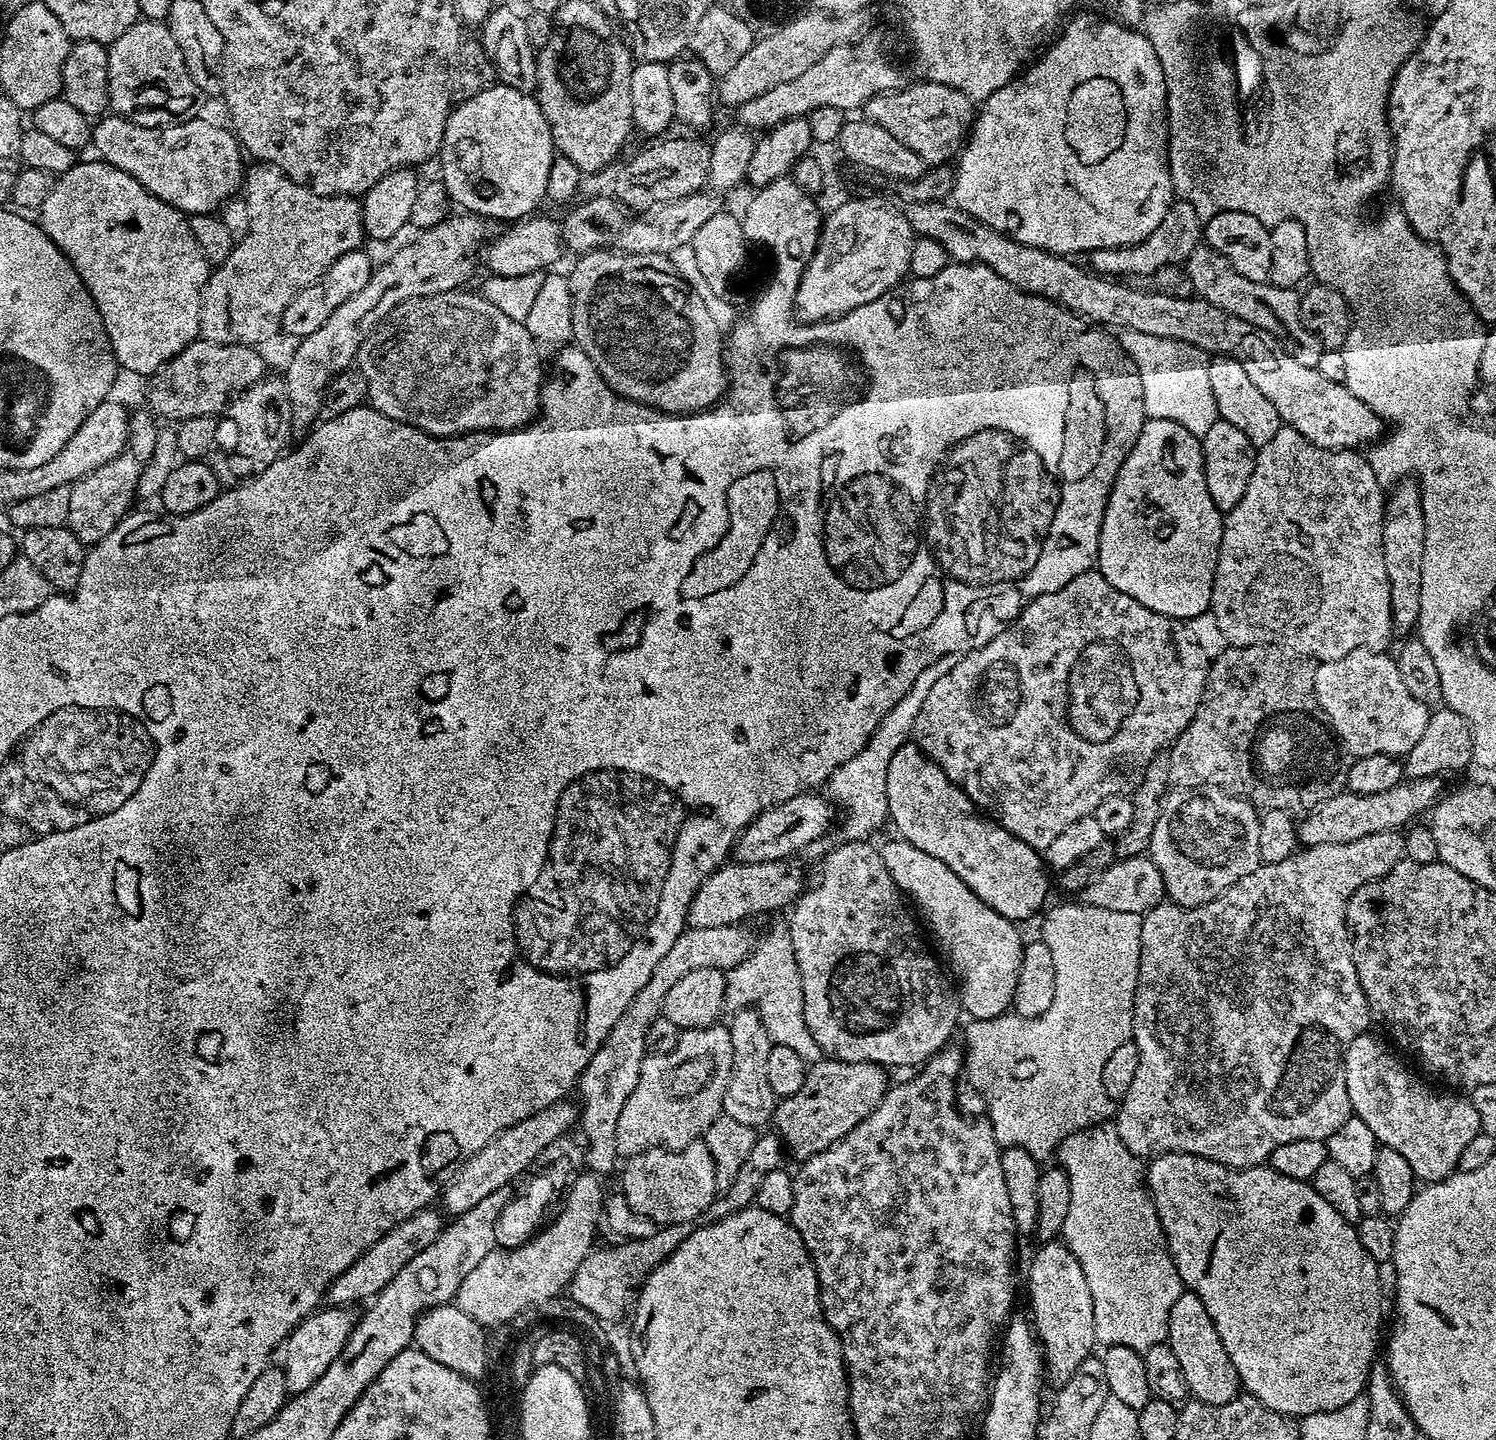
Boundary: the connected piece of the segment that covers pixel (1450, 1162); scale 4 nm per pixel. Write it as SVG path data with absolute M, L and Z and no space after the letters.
M1365 1034L1354 1038L1354 1042L1350 1042L1350 1046L1344 1055L1344 1081L1346 1082L1346 1090L1350 1094L1350 1102L1352 1103L1352 1110L1355 1116L1362 1118L1362 1122L1366 1122L1366 1126L1370 1126L1370 1130L1374 1130L1376 1139L1380 1141L1381 1145L1396 1150L1398 1154L1402 1154L1406 1158L1406 1162L1410 1164L1413 1170L1415 1179L1420 1182L1435 1182L1438 1180L1445 1180L1451 1176L1453 1172L1460 1167L1460 1159L1462 1158L1462 1150L1466 1150L1466 1146L1470 1146L1470 1141L1473 1140L1480 1131L1480 1119L1478 1118L1478 1110L1474 1110L1471 1099L1462 1097L1460 1094L1452 1094L1456 1096L1439 1096L1436 1092L1431 1092L1422 1081L1416 1076L1411 1076L1406 1069L1400 1065L1401 1057L1395 1051L1387 1052L1378 1041L1372 1037L1372 1034Z

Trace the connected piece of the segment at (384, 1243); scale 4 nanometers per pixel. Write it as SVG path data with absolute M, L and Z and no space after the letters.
M429 1206L415 1216L406 1217L401 1224L396 1224L387 1232L385 1236L380 1236L374 1246L370 1246L359 1256L345 1272L338 1274L326 1289L326 1300L332 1306L353 1306L359 1300L363 1302L371 1301L372 1297L378 1295L385 1286L418 1254L438 1238L438 1234L444 1229L446 1220L439 1211L435 1212L435 1207Z

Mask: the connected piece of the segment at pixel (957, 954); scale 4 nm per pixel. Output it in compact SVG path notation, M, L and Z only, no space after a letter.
M895 839L882 844L880 857L886 862L886 870L890 870L890 878L897 888L913 905L916 903L920 907L940 947L939 955L946 964L948 959L947 967L950 972L952 967L961 1009L974 1020L992 1020L1005 1015L1012 1008L1014 986L1024 953L1025 941L1020 940L1020 932L1016 929L1019 927L986 906L986 902L946 866L946 862L938 862L938 858L926 854L926 850L918 850L918 846L906 839Z

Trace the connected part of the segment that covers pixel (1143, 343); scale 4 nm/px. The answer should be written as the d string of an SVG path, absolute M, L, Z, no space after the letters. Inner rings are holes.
M1121 331L1118 336L1122 350L1138 366L1142 378L1144 415L1153 420L1178 422L1190 434L1203 438L1206 430L1218 419L1214 390L1210 390L1209 357L1198 346L1174 338L1160 338L1154 334Z

